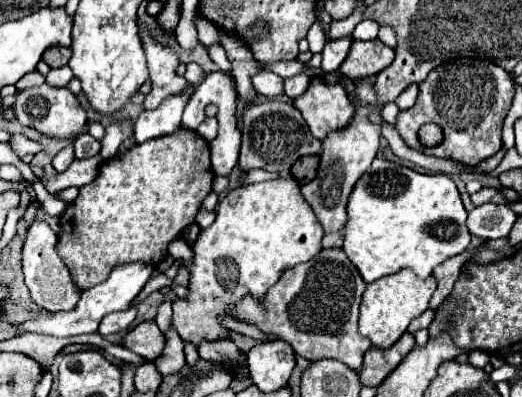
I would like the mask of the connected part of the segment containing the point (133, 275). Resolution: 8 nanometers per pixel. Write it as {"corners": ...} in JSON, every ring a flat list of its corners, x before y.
{"corners":[[128,262,126,266,116,266,110,272,110,278,106,282,100,282,98,286,92,286,82,292,82,298,78,306,70,312,60,312,60,314,46,314,40,318,32,318,22,324,24,332,40,332,40,334,52,334,52,336,76,336,76,334,90,334,98,332,100,320,116,310,128,310,130,302,138,296,138,292,144,288,148,278,152,276,156,266,148,266,144,262]]}

